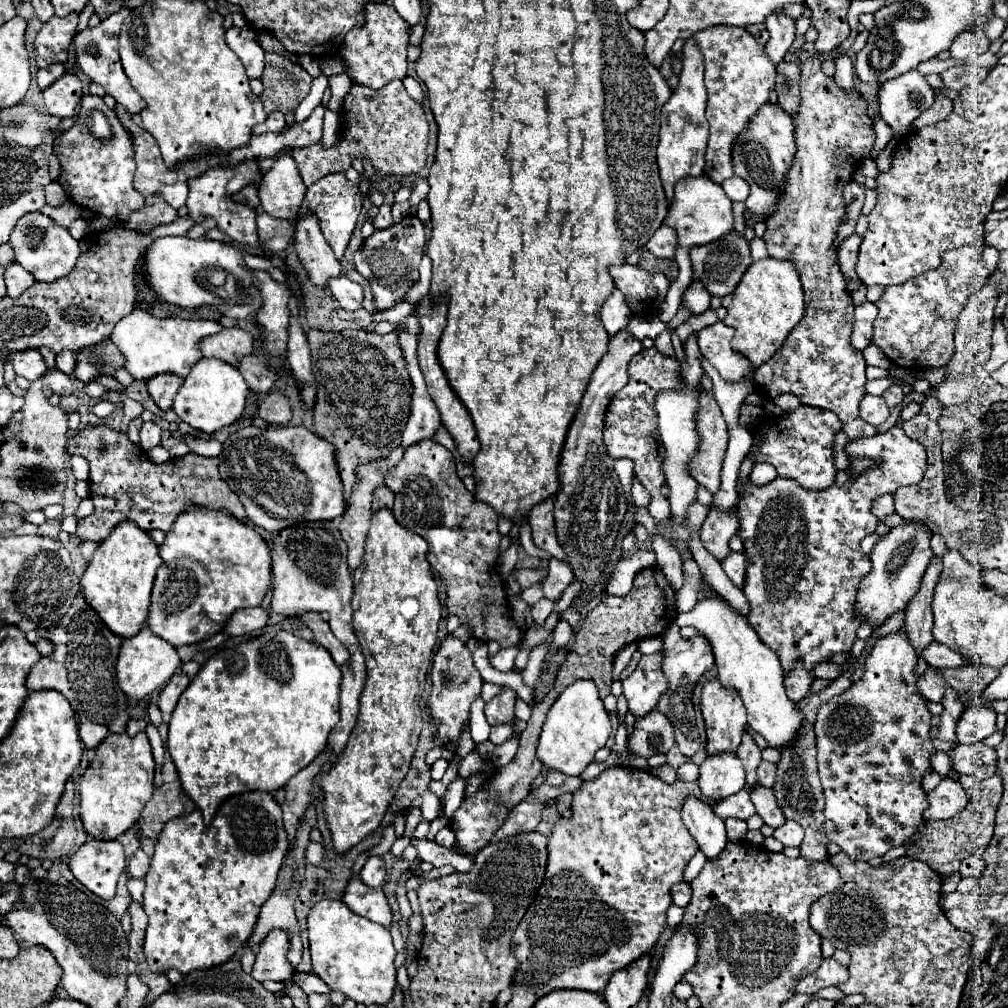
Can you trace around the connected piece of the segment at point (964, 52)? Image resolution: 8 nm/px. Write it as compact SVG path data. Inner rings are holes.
M960 32L952 46L950 46L950 54L952 58L960 58L960 60L966 60L966 58L974 58L982 52L986 52L990 46L990 40L986 36L978 36L976 32Z

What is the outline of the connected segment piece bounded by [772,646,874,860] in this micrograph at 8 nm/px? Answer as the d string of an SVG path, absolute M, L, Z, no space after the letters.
M868 646L862 650L862 654L850 664L850 668L836 680L832 680L824 690L820 690L818 694L812 694L812 696L806 696L798 702L798 708L800 712L804 712L804 724L796 736L796 740L792 742L792 746L788 748L782 748L780 750L780 758L778 760L778 766L776 766L776 782L772 786L774 790L774 796L776 796L776 802L780 806L780 810L784 812L784 816L788 820L794 820L798 822L800 826L804 826L806 830L806 836L800 844L800 852L804 858L808 860L824 860L828 854L826 854L826 844L828 844L828 838L824 836L822 832L822 822L824 822L824 814L822 814L822 808L824 808L824 794L822 794L822 784L820 784L820 778L818 778L818 764L816 764L816 734L814 734L814 718L816 718L816 712L820 708L820 704L832 700L832 696L848 690L852 686L852 672L864 664L864 660L870 656L874 646Z

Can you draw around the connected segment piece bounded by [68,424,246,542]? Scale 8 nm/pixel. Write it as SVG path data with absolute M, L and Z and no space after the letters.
M106 424L86 426L72 438L72 444L68 448L68 454L78 454L90 464L88 484L94 512L78 520L76 536L82 540L102 542L110 536L112 528L124 520L136 522L146 532L154 528L168 532L176 516L186 512L190 506L226 510L238 520L246 518L238 496L220 478L216 458L196 456L190 452L180 458L170 458L164 464L154 464L122 432L116 432Z

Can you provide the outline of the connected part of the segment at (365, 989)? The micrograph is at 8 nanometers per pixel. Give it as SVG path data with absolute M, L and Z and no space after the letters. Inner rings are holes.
M324 898L310 910L308 934L314 974L324 980L330 990L342 992L354 1002L362 1002L366 1006L388 1004L396 986L396 950L386 926L354 914L342 900Z

